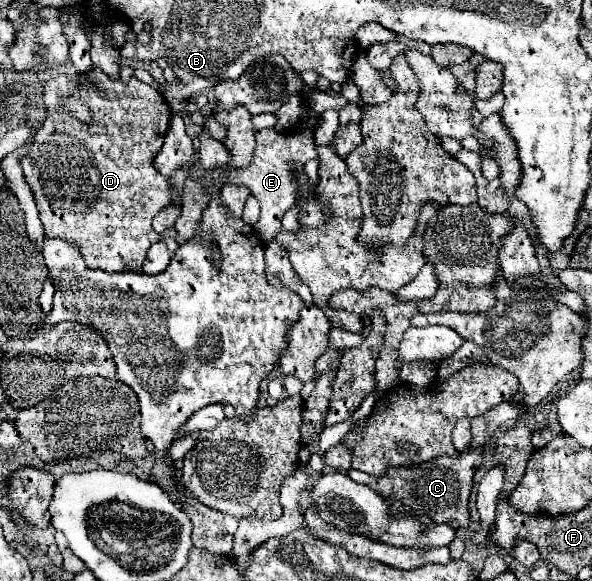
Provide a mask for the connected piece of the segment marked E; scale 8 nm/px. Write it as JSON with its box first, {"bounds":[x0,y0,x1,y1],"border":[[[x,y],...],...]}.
{"bounds":[215,128,317,244],"border":[[[273,128],[261,130],[255,134],[257,138],[257,148],[255,148],[255,156],[253,156],[253,164],[249,168],[243,170],[233,170],[227,178],[219,178],[215,180],[217,184],[245,184],[251,194],[259,200],[261,204],[261,218],[259,222],[253,226],[257,236],[267,244],[275,238],[275,232],[281,230],[281,218],[283,214],[293,206],[297,194],[297,186],[295,186],[295,164],[303,166],[305,162],[317,160],[317,150],[315,150],[315,140],[313,140],[313,130],[311,128],[299,128],[295,134],[277,134]]]}

